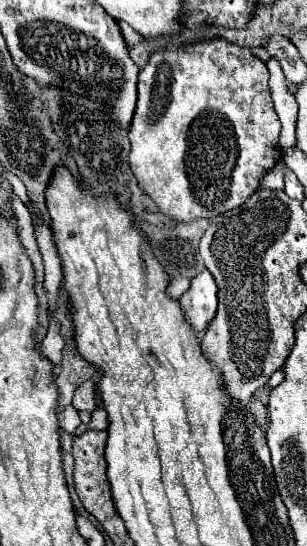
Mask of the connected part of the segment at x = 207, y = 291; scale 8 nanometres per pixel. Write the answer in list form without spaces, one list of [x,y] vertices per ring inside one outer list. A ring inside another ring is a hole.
[[[204,270],[202,274],[198,274],[190,288],[182,294],[180,298],[184,310],[186,310],[186,318],[188,322],[194,326],[196,332],[204,332],[208,322],[214,318],[216,314],[216,282],[212,278],[212,274],[208,270]]]

